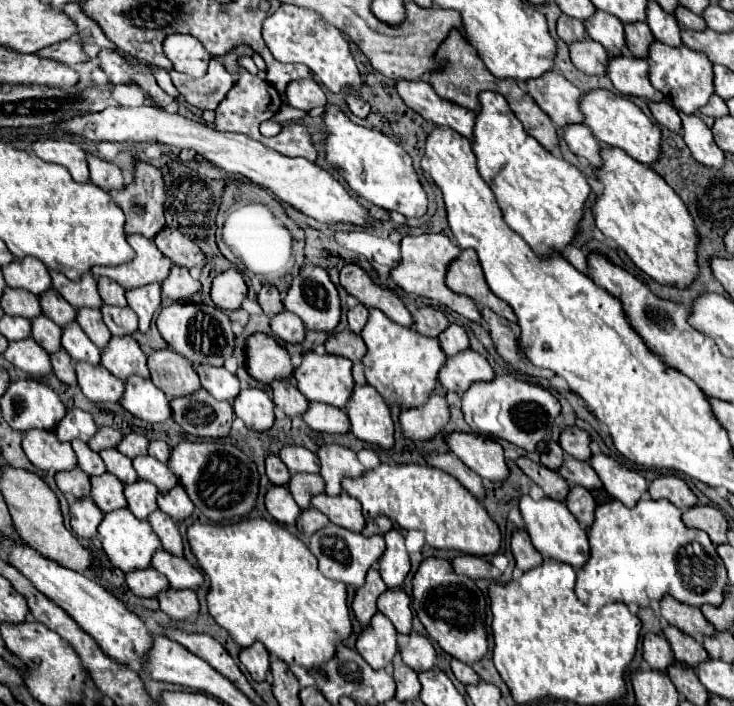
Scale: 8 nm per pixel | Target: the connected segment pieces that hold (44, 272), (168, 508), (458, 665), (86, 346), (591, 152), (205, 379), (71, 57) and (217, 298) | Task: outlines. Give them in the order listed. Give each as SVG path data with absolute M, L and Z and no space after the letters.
M27 256L25 260L13 260L1 270L7 286L11 288L25 288L37 296L51 288L49 270L45 268L45 264L41 264L41 260L33 256Z
M177 484L175 488L171 488L169 492L159 492L157 496L157 504L159 508L169 514L175 522L185 520L187 516L191 516L193 512L193 502L189 500L187 492Z
M451 660L451 670L455 674L455 678L461 682L461 684L477 684L481 678L475 674L475 670L459 660Z
M71 322L63 328L61 346L69 352L69 356L75 362L83 360L83 362L99 364L99 360L101 360L101 350L87 338L87 334L81 330L81 326L77 322Z
M571 124L563 130L563 134L565 134L563 138L573 154L585 158L593 170L601 168L601 164L603 164L603 160L599 156L601 144L597 142L597 138L591 134L591 130L585 124Z
M195 366L201 386L217 400L231 402L239 394L239 380L235 374L231 374L225 366L213 368L213 366Z
M73 38L61 42L61 44L53 44L49 48L43 48L37 54L51 58L51 60L57 60L57 62L63 62L63 64L69 64L69 66L89 60L89 56L81 48L81 40L73 40Z
M225 270L213 278L211 300L223 310L241 308L243 298L247 296L247 284L237 270Z

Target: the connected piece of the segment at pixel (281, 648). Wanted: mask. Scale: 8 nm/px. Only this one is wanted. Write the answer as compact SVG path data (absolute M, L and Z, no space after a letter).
M241 518L231 524L193 522L187 528L187 538L191 538L191 552L211 580L207 594L209 614L239 646L245 648L261 640L271 656L287 664L313 668L331 660L337 642L351 634L345 584L323 576L311 550L281 524L265 518Z

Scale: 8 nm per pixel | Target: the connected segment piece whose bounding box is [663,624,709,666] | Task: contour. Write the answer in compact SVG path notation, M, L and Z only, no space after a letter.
M665 624L663 634L671 644L675 660L679 660L683 664L689 664L689 666L697 666L697 664L709 660L709 654L705 652L705 648L697 640L693 640L691 636L685 636L685 632L681 632L679 628L673 628L673 626Z

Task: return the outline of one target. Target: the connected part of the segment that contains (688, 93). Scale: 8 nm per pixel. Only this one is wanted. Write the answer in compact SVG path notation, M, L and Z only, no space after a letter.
M653 42L649 48L649 80L651 84L663 92L665 102L683 110L685 114L693 114L703 108L713 94L713 64L707 60L703 52L691 50L687 46L667 46L661 42Z

